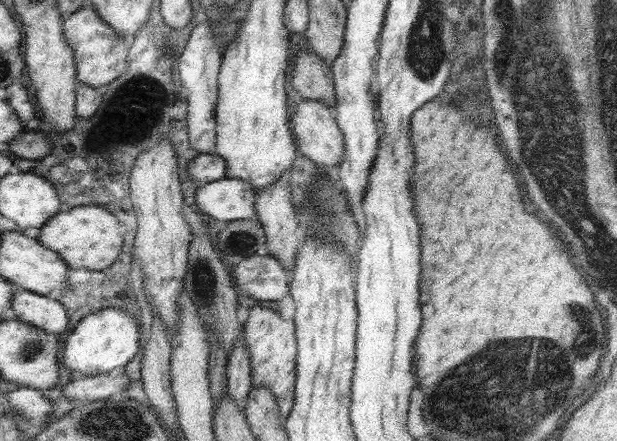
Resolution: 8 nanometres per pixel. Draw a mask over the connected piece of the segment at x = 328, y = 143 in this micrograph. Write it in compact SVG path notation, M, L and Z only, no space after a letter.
M305 99L297 102L297 106L293 108L291 116L288 117L297 151L311 160L311 162L315 162L319 166L333 168L333 170L341 160L343 152L343 136L337 129L334 117L335 110L333 108L327 108L325 104Z

